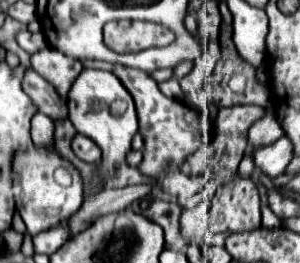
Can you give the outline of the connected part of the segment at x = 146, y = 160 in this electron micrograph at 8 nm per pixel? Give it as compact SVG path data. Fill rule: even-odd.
M86 62L86 68L100 68L100 70L108 70L108 72L116 74L120 78L120 82L126 86L126 90L132 94L132 98L136 102L136 112L138 112L140 134L144 138L142 162L138 164L140 174L158 180L158 184L162 186L162 190L166 194L174 194L174 196L196 194L202 188L202 184L206 182L206 176L194 176L194 178L184 176L180 172L180 164L184 162L186 156L190 156L202 144L208 144L214 138L212 118L208 118L208 114L204 116L204 112L200 112L200 110L186 106L180 100L164 96L158 90L158 84L152 80L152 76L142 70L134 70L134 68L126 68L122 64L110 64L110 62ZM204 120L206 120L206 130L204 130Z

